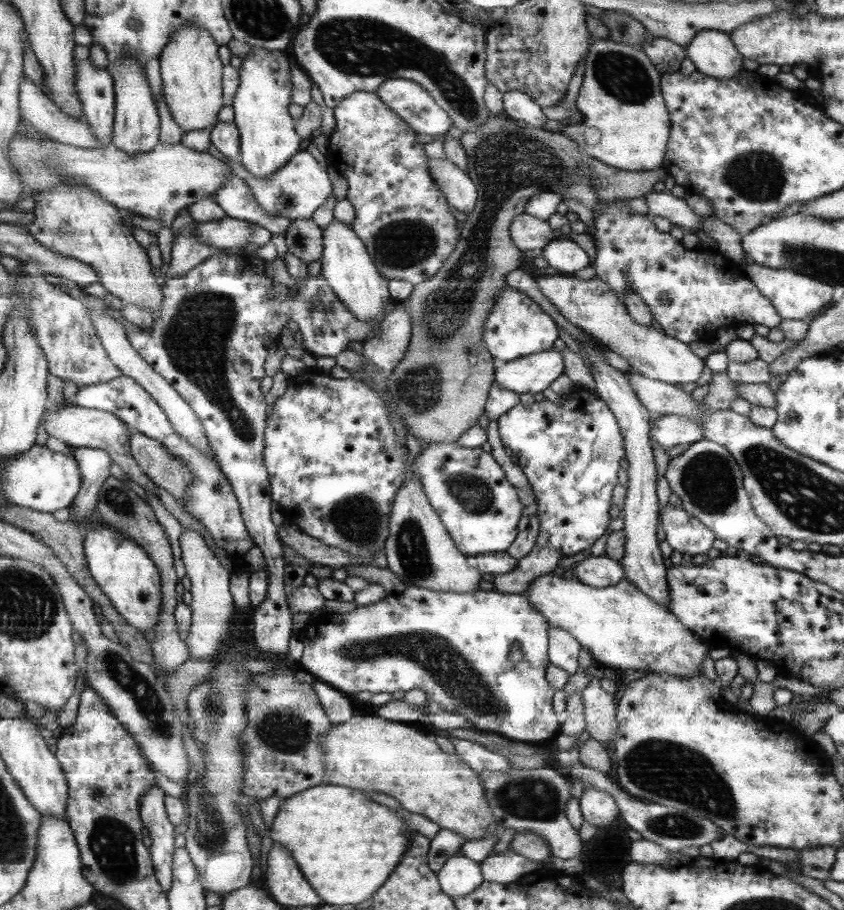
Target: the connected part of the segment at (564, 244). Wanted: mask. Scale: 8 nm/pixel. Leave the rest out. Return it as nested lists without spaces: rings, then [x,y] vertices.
[[[560,233],[543,248],[543,256],[549,266],[557,268],[561,274],[570,276],[591,264],[582,245],[568,237],[561,237]]]

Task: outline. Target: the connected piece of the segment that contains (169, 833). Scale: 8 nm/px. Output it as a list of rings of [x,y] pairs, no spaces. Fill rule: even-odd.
[[[154,785],[141,796],[141,819],[149,830],[150,852],[153,852],[157,870],[157,880],[166,891],[173,887],[173,858],[176,851],[174,838],[176,826],[168,817],[165,807],[167,795],[161,787]]]

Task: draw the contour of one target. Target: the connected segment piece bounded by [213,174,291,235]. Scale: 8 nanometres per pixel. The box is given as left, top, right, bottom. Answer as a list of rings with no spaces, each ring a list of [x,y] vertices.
[[[232,174],[225,178],[225,183],[222,188],[218,188],[217,195],[213,198],[228,217],[250,221],[262,225],[273,234],[284,233],[285,235],[291,220],[268,214],[256,202],[250,187],[243,178]]]

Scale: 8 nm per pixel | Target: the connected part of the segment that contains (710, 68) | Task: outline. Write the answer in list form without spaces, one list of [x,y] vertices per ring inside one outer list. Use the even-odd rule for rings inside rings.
[[[719,30],[696,32],[686,54],[696,69],[706,76],[729,79],[742,68],[742,56],[732,37]]]

